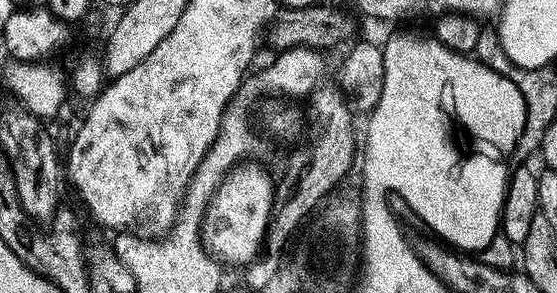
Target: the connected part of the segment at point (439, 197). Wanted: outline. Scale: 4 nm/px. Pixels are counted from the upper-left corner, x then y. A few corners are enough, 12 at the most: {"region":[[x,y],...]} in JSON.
{"region":[[433,36],[382,45],[363,192],[498,235],[518,83]]}

